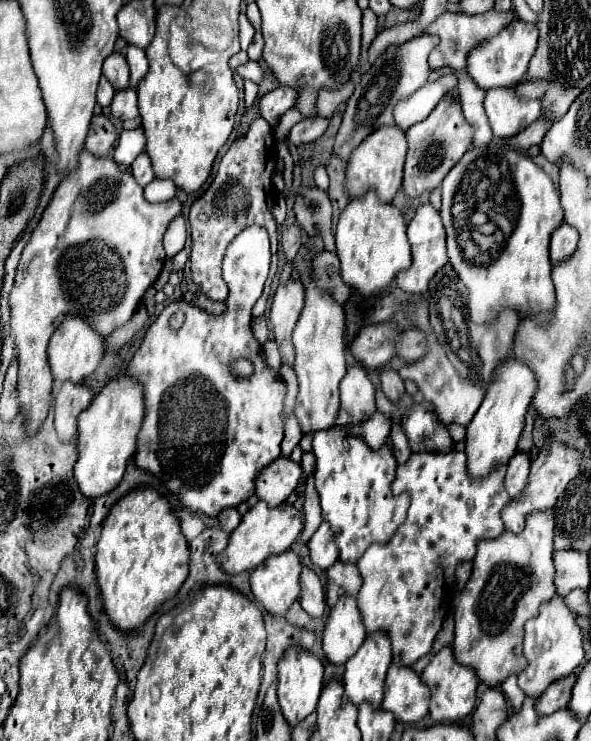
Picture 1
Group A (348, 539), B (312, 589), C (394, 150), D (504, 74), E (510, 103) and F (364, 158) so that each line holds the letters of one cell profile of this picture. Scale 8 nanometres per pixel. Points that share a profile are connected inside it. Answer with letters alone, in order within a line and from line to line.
A
B
C F
D
E

